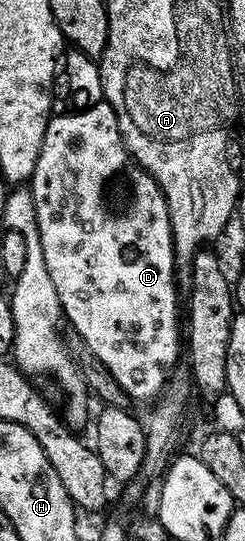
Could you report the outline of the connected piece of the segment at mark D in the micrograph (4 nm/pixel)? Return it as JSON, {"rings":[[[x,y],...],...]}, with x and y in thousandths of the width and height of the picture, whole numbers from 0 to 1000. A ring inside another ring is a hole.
{"rings":[[[433,187],[396,189],[376,200],[318,203],[302,211],[224,209],[208,216],[180,244],[180,266],[163,274],[163,288],[147,296],[147,311],[139,323],[122,327],[114,349],[143,373],[147,414],[163,421],[163,458],[180,458],[180,488],[196,488],[196,510],[212,510],[212,525],[229,525],[229,547],[245,547],[253,579],[282,608],[290,603],[335,623],[339,636],[384,652],[388,665],[465,697],[469,710],[522,734],[551,736],[563,743],[600,741],[596,745],[641,738],[645,730],[678,719],[678,708],[710,689],[714,677],[731,675],[735,649],[751,640],[751,617],[735,608],[735,551],[727,558],[727,536],[710,530],[718,479],[702,421],[678,372],[637,333],[620,333],[612,322],[539,303],[514,270],[498,264],[473,207]]]}

